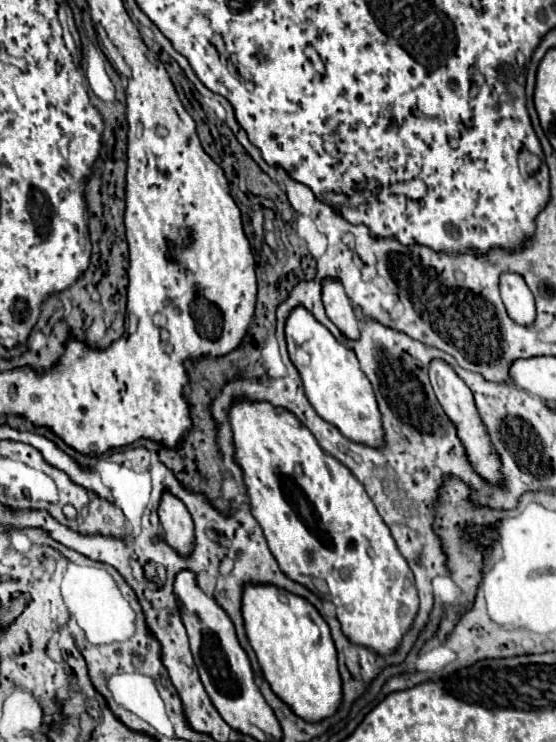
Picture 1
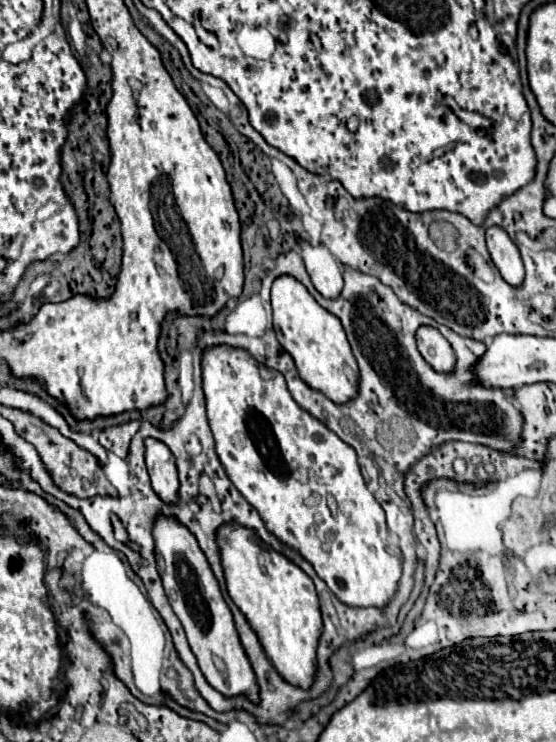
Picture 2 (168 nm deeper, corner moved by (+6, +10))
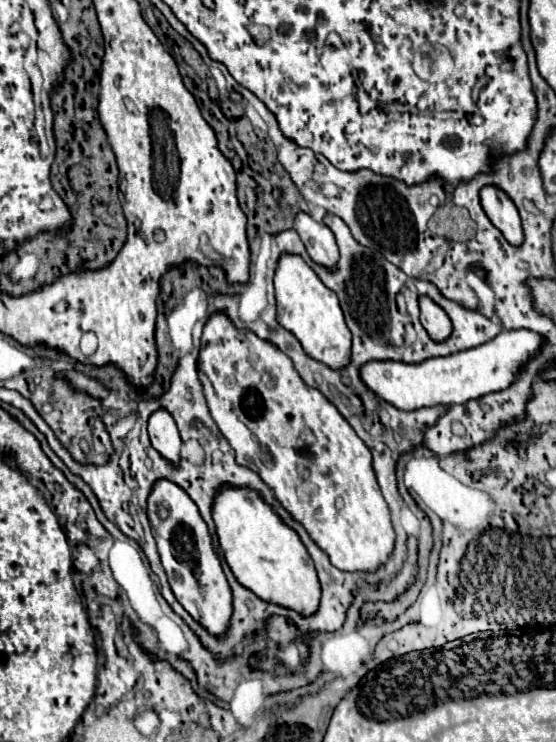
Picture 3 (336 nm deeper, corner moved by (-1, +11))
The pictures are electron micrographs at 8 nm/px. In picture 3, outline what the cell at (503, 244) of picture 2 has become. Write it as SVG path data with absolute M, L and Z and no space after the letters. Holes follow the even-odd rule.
M484 187L480 191L480 199L488 219L504 235L504 239L514 247L522 245L524 233L520 225L520 215L516 211L516 205L508 199L508 195L494 187Z

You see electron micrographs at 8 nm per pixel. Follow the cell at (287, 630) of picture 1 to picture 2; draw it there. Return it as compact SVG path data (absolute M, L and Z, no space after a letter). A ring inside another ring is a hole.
M221 524L217 530L217 546L225 570L227 592L249 618L253 630L257 630L265 654L269 654L269 660L287 682L309 686L317 672L315 650L323 628L313 580L287 556L267 546L253 528L243 524Z

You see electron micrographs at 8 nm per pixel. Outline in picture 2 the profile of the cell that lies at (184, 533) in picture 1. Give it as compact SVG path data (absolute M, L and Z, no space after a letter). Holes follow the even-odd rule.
M147 438L145 440L145 460L147 460L153 490L157 490L163 502L169 502L169 504L175 502L179 480L177 480L175 458L171 450L167 448L167 444L157 438Z

